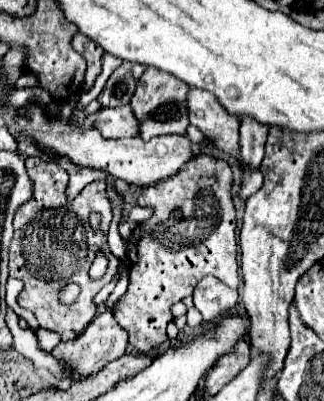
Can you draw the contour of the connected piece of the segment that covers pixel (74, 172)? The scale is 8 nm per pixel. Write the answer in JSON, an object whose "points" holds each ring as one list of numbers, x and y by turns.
{"points":[[63,157,55,161,57,165,61,165,67,173,69,173,69,187,67,193,71,199,75,199,79,195,79,191,89,185,91,181,105,181,107,179,105,173,101,171,89,171,89,169,79,169,77,165,71,165,71,161,65,161]]}

